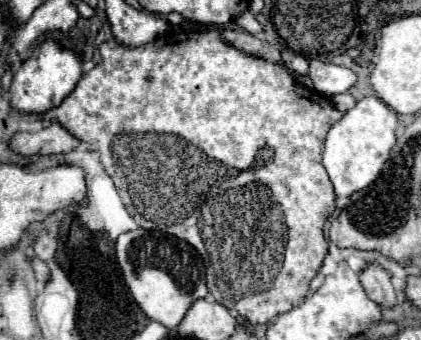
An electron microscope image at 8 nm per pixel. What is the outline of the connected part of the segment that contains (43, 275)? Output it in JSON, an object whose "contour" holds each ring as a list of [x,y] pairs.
{"contour":[[[33,256],[31,264],[33,264],[33,270],[35,270],[37,280],[39,280],[39,282],[47,282],[47,280],[49,280],[49,266],[47,266],[43,260],[39,260],[37,256]]]}

